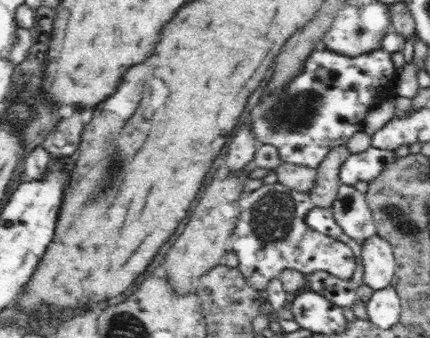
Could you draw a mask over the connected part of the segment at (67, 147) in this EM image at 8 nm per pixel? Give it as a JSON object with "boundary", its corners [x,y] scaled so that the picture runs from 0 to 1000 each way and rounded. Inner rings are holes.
{"boundary":[[[172,331],[167,349],[140,355],[126,382],[107,399],[95,435],[121,464],[167,462],[184,441],[198,370],[191,337]]]}

